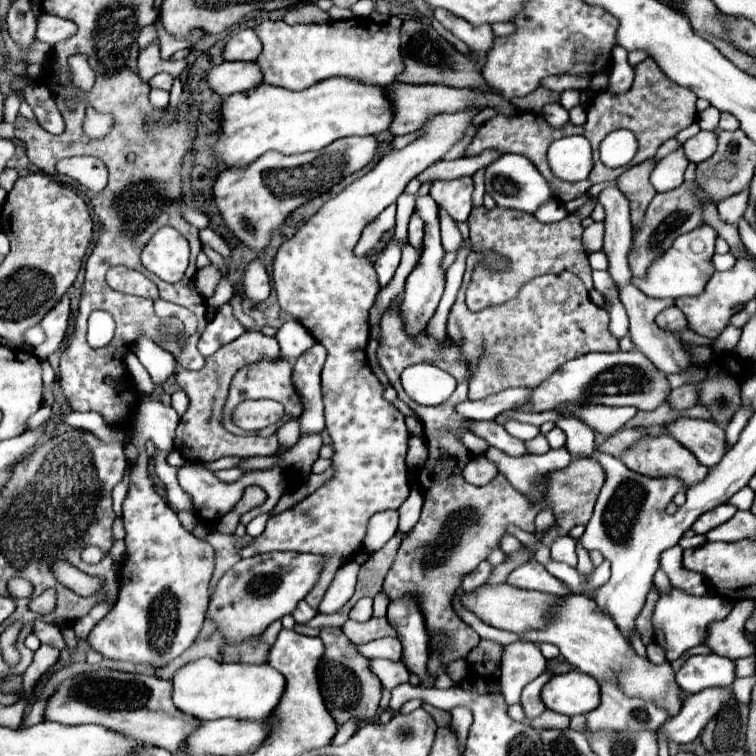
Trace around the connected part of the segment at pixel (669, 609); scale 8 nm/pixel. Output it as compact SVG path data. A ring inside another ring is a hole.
M671 588L669 592L659 592L659 600L653 610L655 642L665 650L667 660L673 662L689 648L703 644L707 640L709 624L717 622L717 620L725 620L727 612L731 612L731 608L733 608L733 600L721 598L719 594L693 596L693 594L685 594L683 590L677 590L677 588Z

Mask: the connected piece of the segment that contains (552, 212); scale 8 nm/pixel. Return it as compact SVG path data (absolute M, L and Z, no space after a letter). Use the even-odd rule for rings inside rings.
M551 198L547 200L545 204L541 204L535 214L533 214L537 220L543 220L543 224L549 224L549 222L557 222L557 220L563 220L567 216L567 210L563 206L563 202Z

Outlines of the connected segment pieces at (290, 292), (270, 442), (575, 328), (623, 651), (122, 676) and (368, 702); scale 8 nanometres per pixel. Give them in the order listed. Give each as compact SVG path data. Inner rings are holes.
M465 110L431 118L423 126L423 138L403 150L387 154L373 170L325 202L323 208L279 248L273 262L273 280L281 308L299 320L311 334L315 334L313 338L327 348L321 386L327 432L333 440L331 468L335 470L335 476L295 508L271 516L265 532L245 546L241 556L249 558L273 550L325 556L327 562L323 564L319 580L305 596L313 608L319 608L335 572L363 548L369 518L383 510L397 510L411 490L405 464L409 440L405 416L383 398L385 386L371 372L365 356L369 342L369 308L379 292L379 282L375 268L365 258L357 258L353 248L369 220L377 218L381 210L393 204L411 178L433 162L439 162L463 136L477 112L479 110Z
M245 330L237 340L221 346L211 358L205 360L205 366L197 372L177 368L175 380L177 384L187 392L189 396L189 408L183 414L179 426L177 426L177 436L175 436L175 450L181 452L181 456L189 462L213 462L223 456L273 456L279 450L277 438L261 438L261 436L235 436L229 434L223 428L223 406L225 398L229 394L229 384L235 372L243 366L249 366L253 362L261 360L281 360L281 350L277 338L265 336L257 330Z
M471 252L466 260L466 269L463 276L463 286L457 294L457 300L449 312L447 320L447 336L459 346L461 356L465 356L471 380L469 380L469 400L481 400L491 394L497 394L507 388L535 388L545 378L549 378L559 366L565 362L589 354L589 352L615 352L619 350L619 340L609 332L609 316L603 308L597 308L589 300L589 292L579 278L569 272L559 276L537 276L527 286L521 286L517 298L503 302L501 306L487 306L485 310L473 314L465 306L465 290L470 283L474 267L483 262L493 270L502 271L508 266L508 261L498 254L486 252L484 254Z
M571 594L567 596L559 606L555 606L557 614L553 614L553 620L545 630L531 630L525 634L525 640L541 644L541 642L551 642L559 646L561 656L573 664L577 670L593 676L595 680L603 682L615 682L623 688L625 696L635 696L653 702L655 706L663 708L669 716L675 716L681 706L681 688L675 682L675 672L669 662L663 664L653 664L645 656L639 656L631 644L625 640L613 618L605 614L597 606L597 602L589 596L581 594Z
M93 670L59 686L59 690L47 702L45 720L55 720L69 726L103 724L135 740L177 752L179 744L199 726L199 722L197 718L189 718L189 714L181 714L181 710L173 706L171 692L171 682L157 676Z
M323 628L320 638L325 644L325 652L317 666L317 678L325 704L333 714L335 722L341 726L353 716L357 716L361 722L373 720L381 700L381 682L369 670L369 660L357 652L355 644L349 642L349 638L345 638L341 628Z

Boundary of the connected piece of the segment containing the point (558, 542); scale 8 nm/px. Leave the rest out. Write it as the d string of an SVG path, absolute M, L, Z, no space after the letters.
M557 536L551 542L549 550L551 550L551 558L555 562L565 562L571 568L577 566L577 554L575 554L575 540L573 538L569 538L569 536Z

